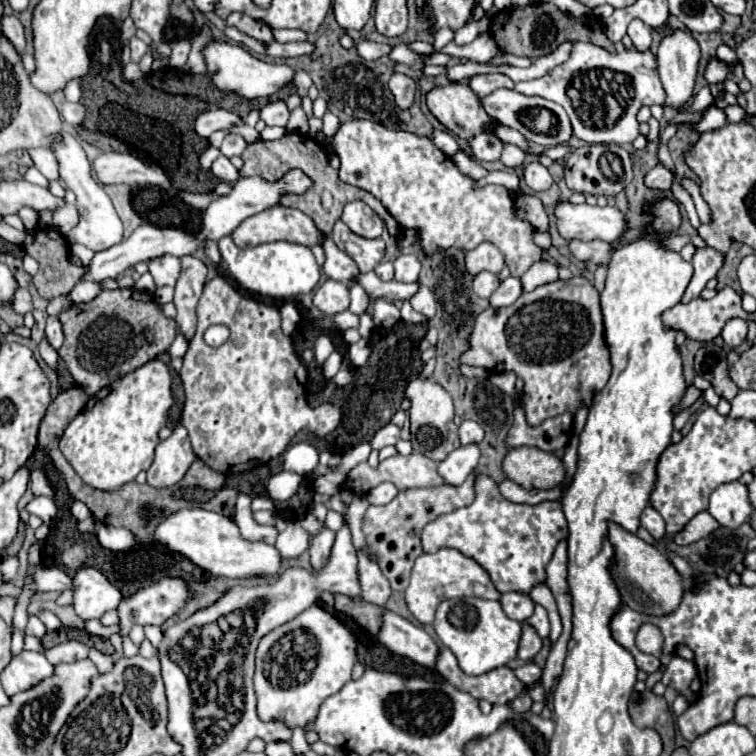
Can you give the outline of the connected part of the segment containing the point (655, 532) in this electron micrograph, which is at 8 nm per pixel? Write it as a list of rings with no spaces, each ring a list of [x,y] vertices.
[[[647,506],[647,508],[643,510],[643,514],[641,514],[641,526],[647,528],[649,534],[651,534],[655,540],[661,540],[661,538],[665,536],[665,522],[663,522],[661,514],[659,514],[655,508],[651,508],[651,506]]]

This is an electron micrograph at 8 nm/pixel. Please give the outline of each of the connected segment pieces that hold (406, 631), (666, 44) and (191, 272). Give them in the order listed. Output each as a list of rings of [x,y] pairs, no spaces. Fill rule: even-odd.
[[[385,610],[381,616],[381,628],[375,636],[389,652],[405,656],[421,666],[433,666],[437,644],[419,626],[407,622],[399,614]]]
[[[675,28],[663,36],[657,50],[657,62],[671,108],[681,108],[691,98],[699,58],[699,44],[687,30]]]
[[[183,256],[181,258],[181,274],[175,284],[175,298],[173,304],[177,306],[177,324],[181,334],[187,338],[193,338],[195,334],[195,310],[199,296],[205,286],[205,276],[207,276],[207,266],[195,258],[195,256]]]

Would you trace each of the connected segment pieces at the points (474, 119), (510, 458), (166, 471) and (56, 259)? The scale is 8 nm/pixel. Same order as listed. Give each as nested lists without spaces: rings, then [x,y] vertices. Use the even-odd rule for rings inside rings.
[[[459,82],[429,90],[427,106],[447,130],[465,140],[479,134],[483,126],[491,122],[491,118],[479,106],[479,98]]]
[[[529,446],[509,450],[503,458],[503,472],[527,490],[553,490],[565,480],[565,466],[557,456]]]
[[[177,424],[173,436],[163,440],[155,450],[155,462],[147,470],[147,484],[153,488],[169,488],[183,480],[189,466],[197,460],[187,430]]]
[[[57,230],[35,232],[35,242],[25,250],[39,262],[33,284],[43,298],[67,296],[83,280],[83,268],[69,262],[67,242]]]

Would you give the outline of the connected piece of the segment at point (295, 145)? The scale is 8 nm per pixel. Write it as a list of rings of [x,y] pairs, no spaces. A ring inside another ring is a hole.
[[[285,134],[283,138],[279,140],[273,140],[273,142],[265,142],[265,140],[257,140],[253,144],[249,144],[243,152],[243,168],[239,170],[241,176],[261,176],[261,178],[267,178],[267,180],[275,180],[275,178],[281,178],[289,168],[301,168],[305,174],[309,174],[313,178],[313,186],[311,190],[307,190],[307,194],[301,194],[301,196],[295,196],[295,194],[289,194],[287,198],[283,198],[283,206],[289,206],[289,208],[297,208],[301,210],[303,214],[307,214],[315,226],[323,232],[323,234],[329,234],[335,220],[341,216],[341,210],[347,202],[353,202],[353,200],[363,200],[365,204],[369,204],[387,224],[389,228],[389,234],[391,236],[399,236],[401,234],[401,226],[387,214],[387,210],[383,208],[383,204],[373,196],[369,194],[367,190],[361,190],[357,186],[351,186],[351,184],[345,184],[339,180],[337,176],[337,170],[329,164],[329,156],[327,156],[327,150],[323,146],[319,146],[319,142],[315,142],[313,138],[309,136],[301,136],[301,134]]]

